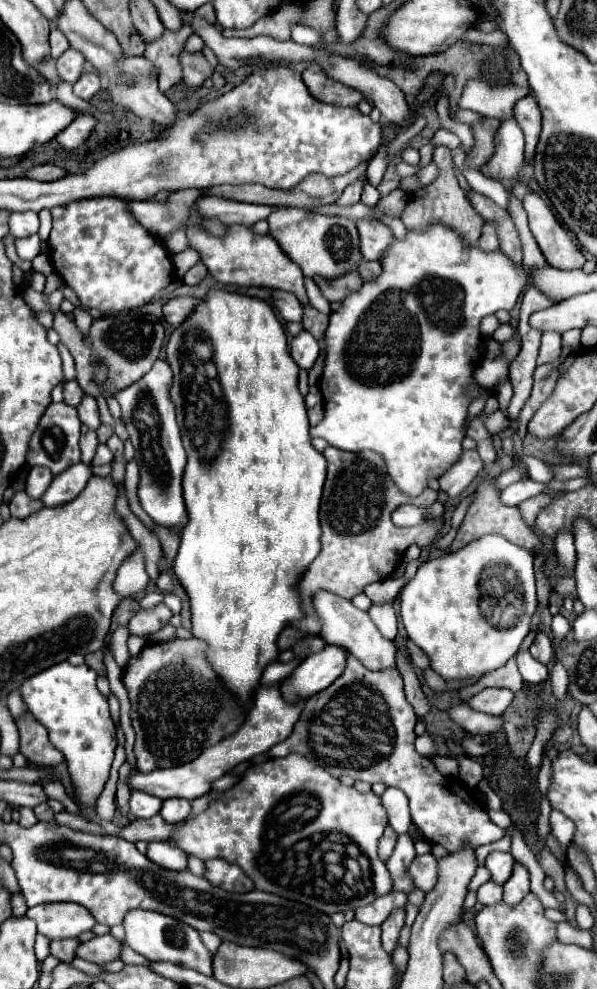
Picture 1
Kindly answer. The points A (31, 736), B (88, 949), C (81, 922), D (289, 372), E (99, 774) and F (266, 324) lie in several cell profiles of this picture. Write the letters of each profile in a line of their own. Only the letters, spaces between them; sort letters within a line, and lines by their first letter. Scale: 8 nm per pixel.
A
B
C
D F
E

